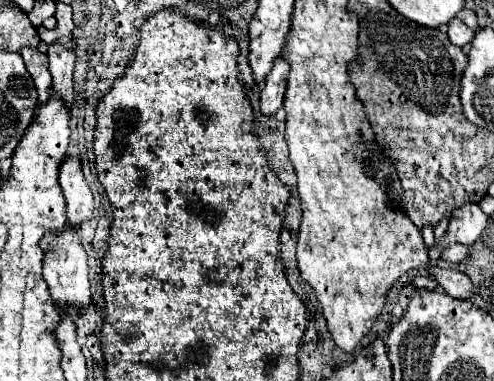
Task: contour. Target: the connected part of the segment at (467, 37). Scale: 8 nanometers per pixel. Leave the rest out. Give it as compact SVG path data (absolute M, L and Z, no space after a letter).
M455 17L455 19L449 21L449 31L447 31L447 35L449 35L449 39L451 39L453 45L463 47L463 45L467 45L467 43L473 41L475 31L471 31L463 21L459 21L459 19Z

